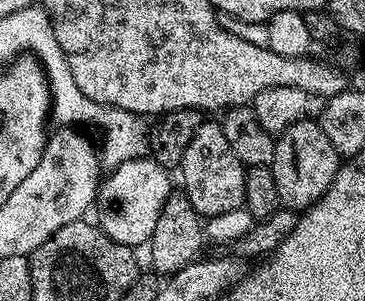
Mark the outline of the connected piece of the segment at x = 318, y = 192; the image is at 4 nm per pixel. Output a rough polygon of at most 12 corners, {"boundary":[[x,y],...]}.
{"boundary":[[295,122],[274,140],[281,205],[309,209],[341,170],[320,124]]}

